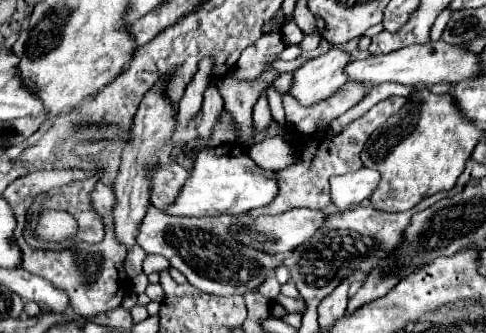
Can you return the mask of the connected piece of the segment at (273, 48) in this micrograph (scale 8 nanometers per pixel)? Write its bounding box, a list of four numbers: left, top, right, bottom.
[231,34,285,80]

